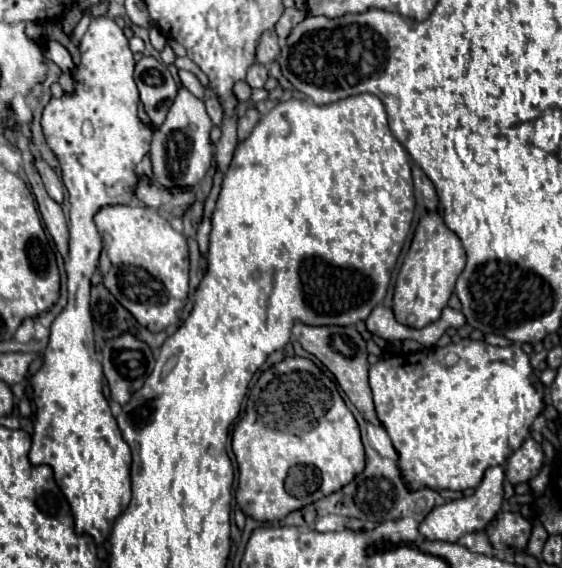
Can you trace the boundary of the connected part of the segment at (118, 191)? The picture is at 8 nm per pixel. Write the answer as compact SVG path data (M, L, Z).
M102 16L102 18L94 18L80 42L80 54L82 54L82 62L80 66L74 68L72 72L72 78L74 78L74 92L72 94L64 94L62 98L50 98L50 102L44 106L42 110L42 132L44 132L44 138L46 138L46 144L48 148L58 156L58 162L60 162L60 168L62 168L62 182L68 190L68 196L70 196L70 242L68 242L68 256L66 256L66 274L68 274L68 304L66 308L58 314L58 318L52 322L52 330L50 330L50 342L48 342L48 348L44 352L44 364L42 368L28 378L28 386L32 388L34 392L34 404L36 404L36 422L34 422L34 434L32 434L32 450L30 450L30 462L32 464L48 464L52 466L54 470L54 478L56 478L56 484L60 486L60 490L64 492L64 496L68 498L70 502L70 508L72 508L72 514L74 514L74 524L76 524L76 532L78 534L90 534L98 544L104 542L108 536L110 536L110 530L116 522L116 518L126 510L128 502L130 502L130 448L128 444L124 442L118 426L116 426L116 420L110 412L110 406L108 406L108 400L104 398L102 394L102 366L96 358L96 350L94 350L94 332L92 332L92 316L90 316L90 278L98 266L98 256L100 256L100 250L102 250L102 242L100 242L100 234L96 230L96 224L94 224L94 214L102 208L102 206L108 206L108 204L128 204L132 198L134 198L134 192L136 192L136 186L138 186L138 176L136 176L136 166L140 164L140 160L148 154L150 150L150 142L152 142L152 134L154 130L146 124L140 122L138 118L138 100L140 100L140 94L136 90L136 82L132 78L132 72L134 72L134 56L132 56L132 50L128 46L128 38L124 36L122 28L108 16Z

